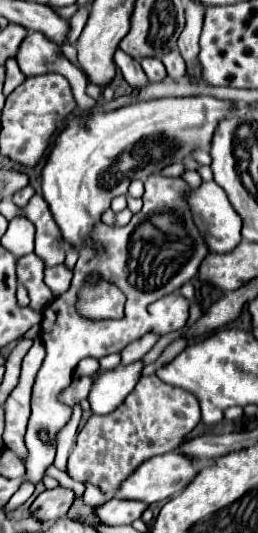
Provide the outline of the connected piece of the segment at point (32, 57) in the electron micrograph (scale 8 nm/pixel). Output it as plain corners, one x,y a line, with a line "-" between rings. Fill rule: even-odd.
32,32
26,36
26,40
18,50
16,60
26,76
38,76
48,72
62,74
70,82
78,110
90,112
96,108
96,100
92,100
86,94
86,76
82,74
82,70
74,66
62,54
62,50
56,44
50,44
50,40
46,40
46,36
42,36
40,32

